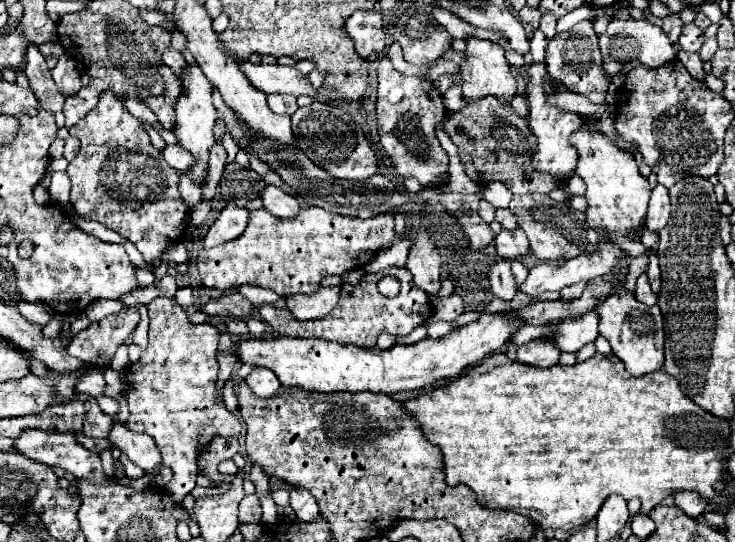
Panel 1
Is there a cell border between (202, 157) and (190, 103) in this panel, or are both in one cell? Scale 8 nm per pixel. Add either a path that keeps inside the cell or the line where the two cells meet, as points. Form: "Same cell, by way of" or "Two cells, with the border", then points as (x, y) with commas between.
Same cell, by way of (191, 130)

